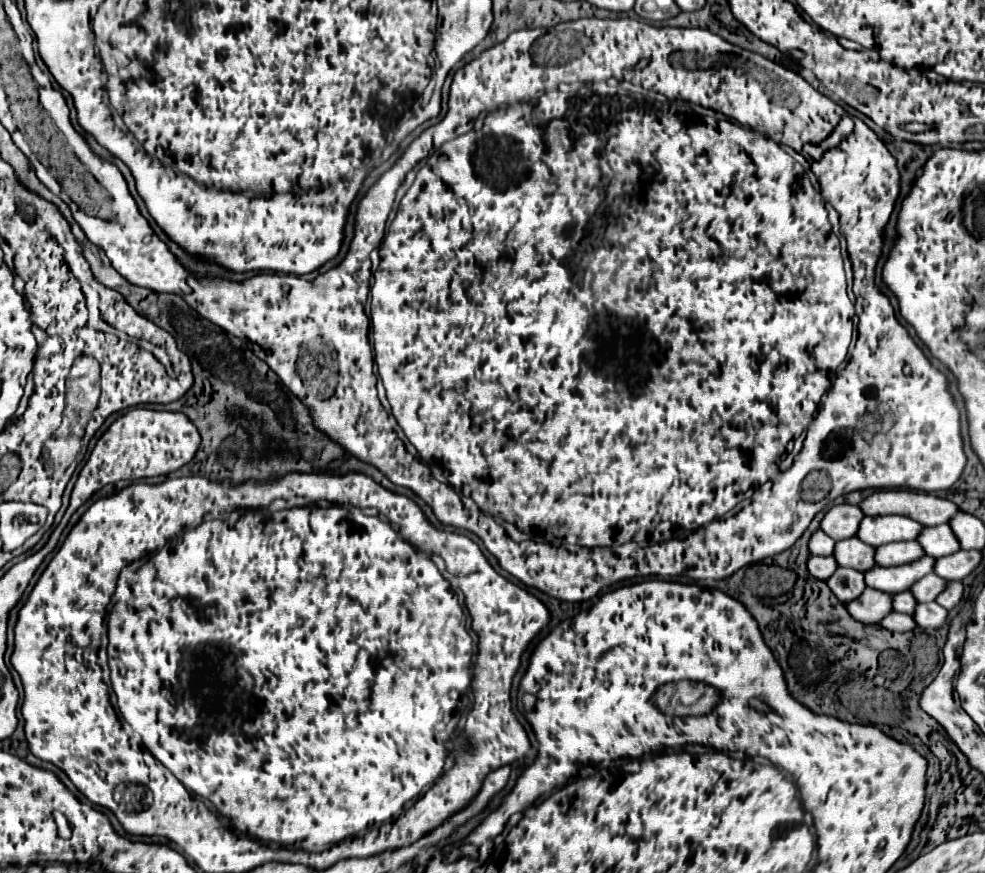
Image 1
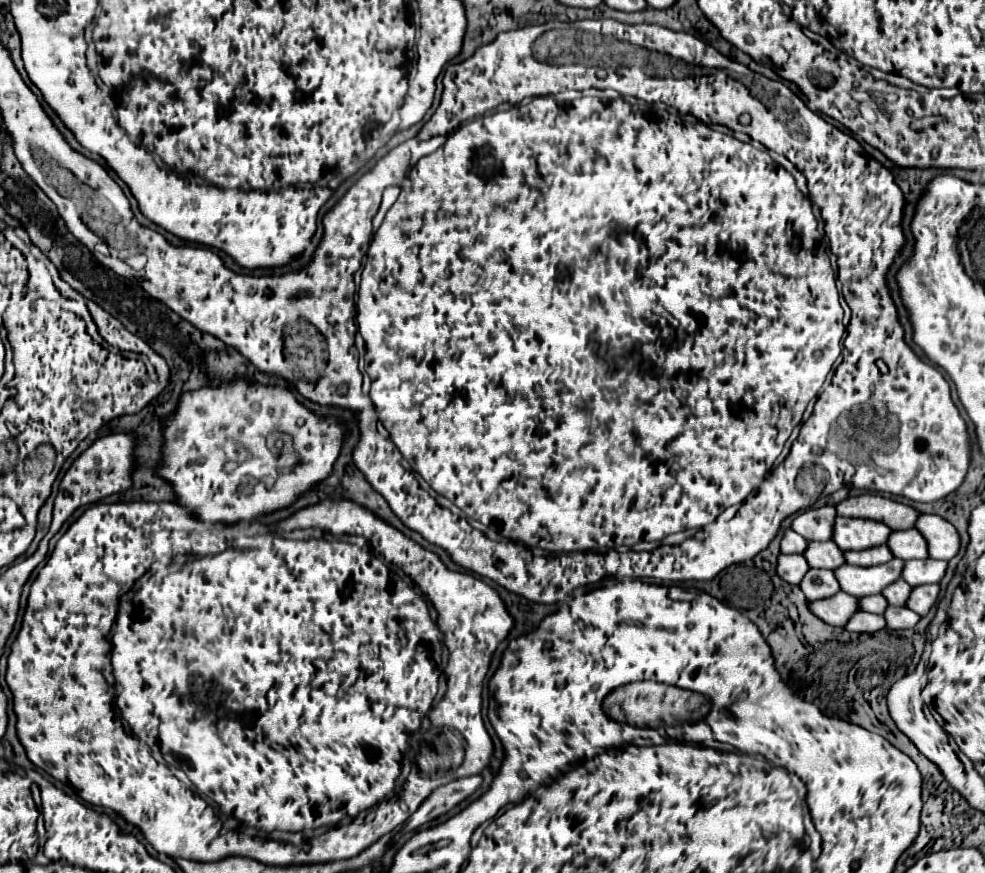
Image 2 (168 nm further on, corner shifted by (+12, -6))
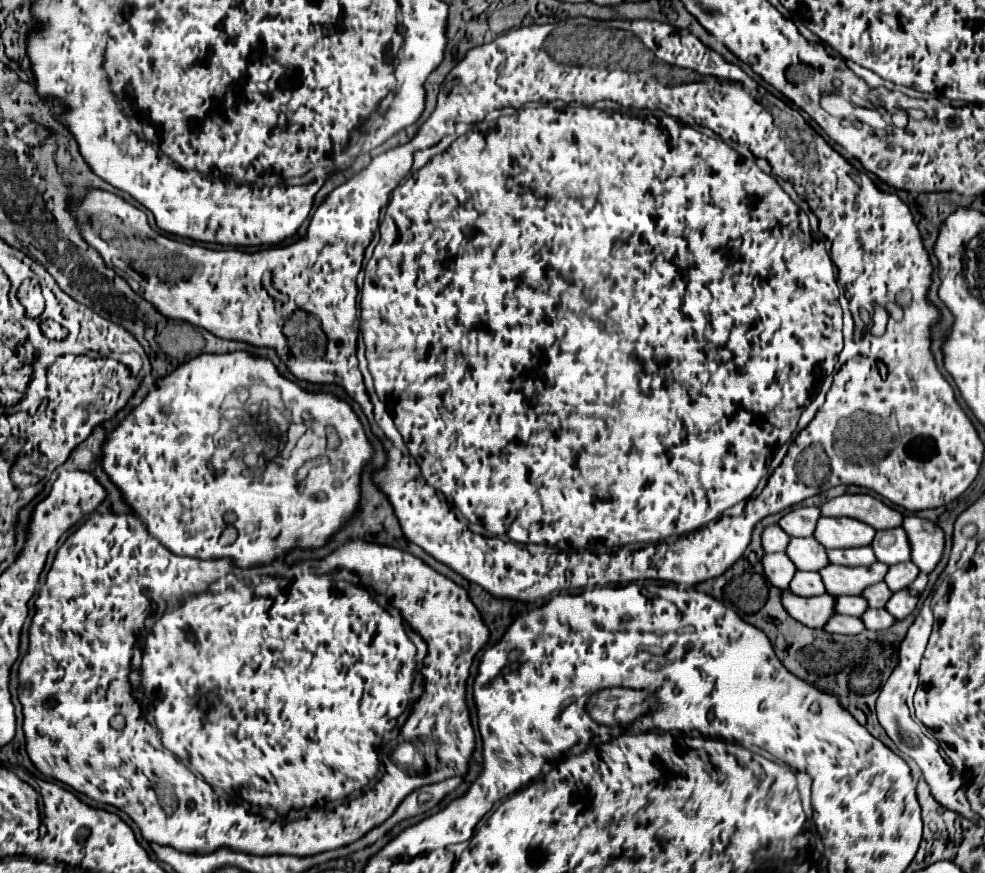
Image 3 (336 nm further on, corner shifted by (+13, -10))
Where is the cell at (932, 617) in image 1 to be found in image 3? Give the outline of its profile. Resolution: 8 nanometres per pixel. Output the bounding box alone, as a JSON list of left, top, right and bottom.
[861,610,897,630]

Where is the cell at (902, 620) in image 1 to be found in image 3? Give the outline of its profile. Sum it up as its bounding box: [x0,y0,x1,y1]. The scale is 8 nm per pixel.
[825,614,865,634]

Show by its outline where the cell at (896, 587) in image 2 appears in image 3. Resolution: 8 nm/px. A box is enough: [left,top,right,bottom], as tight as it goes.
[863,582,893,608]

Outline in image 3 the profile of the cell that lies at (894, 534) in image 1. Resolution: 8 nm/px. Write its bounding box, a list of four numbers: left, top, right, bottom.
[815,518,875,548]

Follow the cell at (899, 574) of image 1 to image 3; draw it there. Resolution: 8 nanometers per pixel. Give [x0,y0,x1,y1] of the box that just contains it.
[819,562,887,596]

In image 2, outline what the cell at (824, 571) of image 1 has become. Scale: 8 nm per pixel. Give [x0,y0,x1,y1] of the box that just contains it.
[776,554,808,584]

